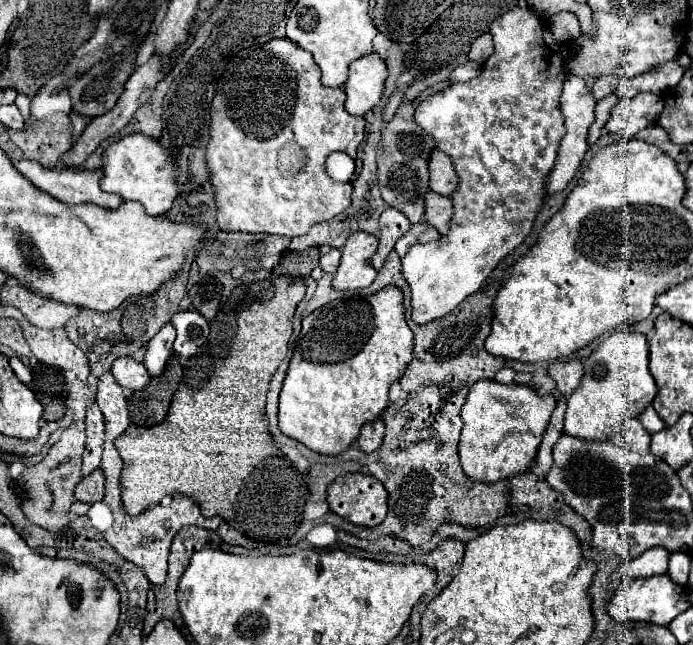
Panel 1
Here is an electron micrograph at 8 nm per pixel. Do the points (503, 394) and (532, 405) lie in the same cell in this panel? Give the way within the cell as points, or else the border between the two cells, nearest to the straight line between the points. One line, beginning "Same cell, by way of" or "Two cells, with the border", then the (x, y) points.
Same cell, by way of (534, 402)

